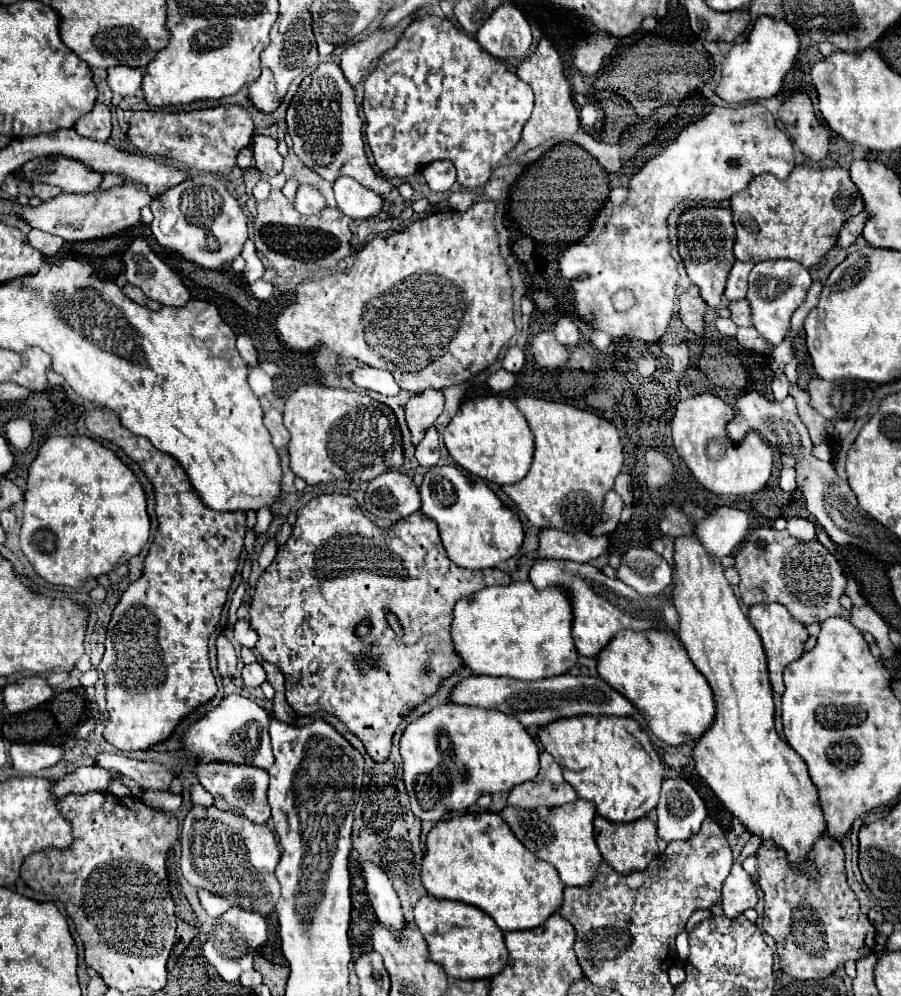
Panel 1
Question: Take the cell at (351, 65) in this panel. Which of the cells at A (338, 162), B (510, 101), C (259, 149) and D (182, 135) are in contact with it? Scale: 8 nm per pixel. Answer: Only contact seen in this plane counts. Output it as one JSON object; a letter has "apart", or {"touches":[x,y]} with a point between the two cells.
{"A":{"touches":[344,76]},"B":{"touches":[387,50]},"C":"apart","D":"apart"}

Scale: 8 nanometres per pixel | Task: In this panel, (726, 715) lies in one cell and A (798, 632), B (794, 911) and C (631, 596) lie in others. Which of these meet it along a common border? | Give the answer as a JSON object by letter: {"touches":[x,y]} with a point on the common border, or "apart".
{"A":{"touches":[763,649]},"B":{"touches":[793,867]},"C":{"touches":[677,616]}}

